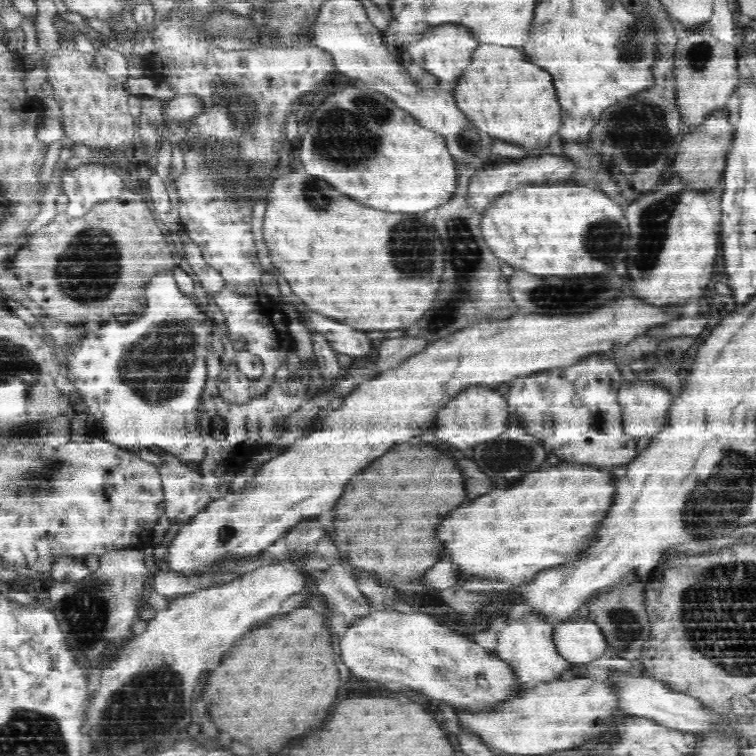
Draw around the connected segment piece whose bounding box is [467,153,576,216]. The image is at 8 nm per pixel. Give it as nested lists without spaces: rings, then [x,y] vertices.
[[[538,154],[530,156],[530,160],[519,160],[517,162],[506,162],[492,164],[492,166],[474,171],[469,178],[468,190],[468,206],[472,208],[474,214],[484,216],[484,212],[488,211],[488,206],[504,192],[512,192],[512,190],[520,190],[532,184],[546,184],[546,182],[562,182],[570,180],[570,176],[575,170],[575,164],[565,156],[554,156],[550,154]]]

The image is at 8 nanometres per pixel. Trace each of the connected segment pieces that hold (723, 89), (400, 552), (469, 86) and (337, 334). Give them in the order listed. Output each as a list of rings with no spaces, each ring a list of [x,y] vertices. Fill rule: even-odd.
[[[710,21],[688,28],[675,47],[677,105],[686,124],[700,124],[714,108],[725,106],[740,84],[736,45],[724,46],[712,34]]]
[[[404,442],[396,444],[392,450],[388,450],[384,456],[374,459],[374,462],[364,468],[360,474],[356,474],[348,486],[342,498],[338,500],[334,508],[334,542],[342,556],[346,556],[350,562],[378,572],[380,580],[390,586],[397,588],[396,584],[406,582],[418,582],[426,568],[432,568],[442,558],[444,546],[440,542],[438,530],[440,524],[446,520],[444,514],[456,510],[466,502],[466,488],[462,470],[456,464],[452,456],[438,450],[436,446],[428,442]],[[394,488],[400,488],[398,494]]]
[[[479,44],[463,74],[452,91],[458,106],[481,132],[536,151],[558,132],[561,108],[553,76],[541,65],[536,66],[523,48]]]
[[[286,302],[290,308],[296,310],[296,314],[304,320],[304,324],[308,324],[312,331],[320,332],[336,352],[342,352],[342,354],[350,354],[350,356],[364,356],[368,354],[370,350],[370,340],[366,336],[366,332],[362,330],[354,330],[350,326],[346,326],[344,322],[338,322],[338,320],[332,320],[332,318],[326,318],[318,312],[312,312],[312,310],[306,310],[306,312],[298,312],[298,306],[294,302]]]

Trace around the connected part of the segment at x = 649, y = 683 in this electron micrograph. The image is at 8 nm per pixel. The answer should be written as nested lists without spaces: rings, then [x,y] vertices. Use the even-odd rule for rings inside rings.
[[[635,675],[634,679],[630,676],[630,678],[626,678],[626,682],[622,682],[622,685],[624,685],[621,688],[622,705],[625,707],[625,712],[629,712],[633,716],[653,720],[656,724],[666,728],[695,734],[703,732],[710,724],[710,713],[702,710],[702,705],[696,699],[676,691],[670,691],[662,683],[654,681],[650,675]]]

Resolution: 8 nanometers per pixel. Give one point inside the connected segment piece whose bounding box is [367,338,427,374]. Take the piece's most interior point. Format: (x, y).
(390, 353)

